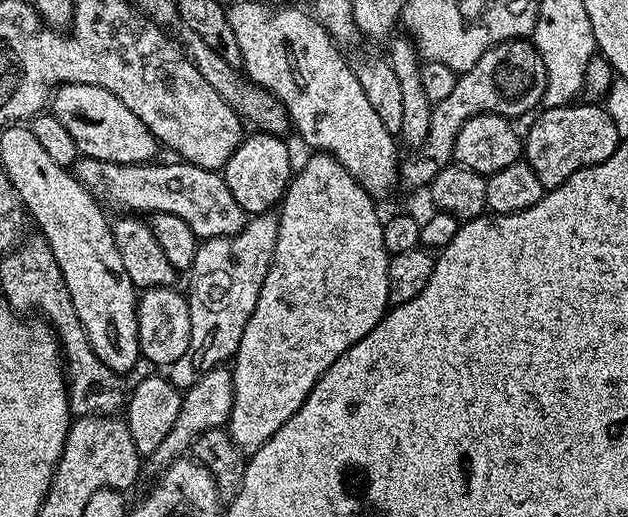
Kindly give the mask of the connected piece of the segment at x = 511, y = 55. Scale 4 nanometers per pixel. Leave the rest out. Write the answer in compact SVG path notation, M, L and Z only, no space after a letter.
M516 39L493 45L481 55L481 59L477 59L477 63L473 63L468 73L460 76L457 87L453 87L446 99L432 104L429 135L425 135L425 143L414 150L415 157L402 162L402 184L411 189L430 186L434 177L452 160L457 131L461 131L463 124L473 119L473 115L492 113L508 119L523 117L530 109L538 110L543 105L546 86L545 63L541 63L541 55L530 40Z

